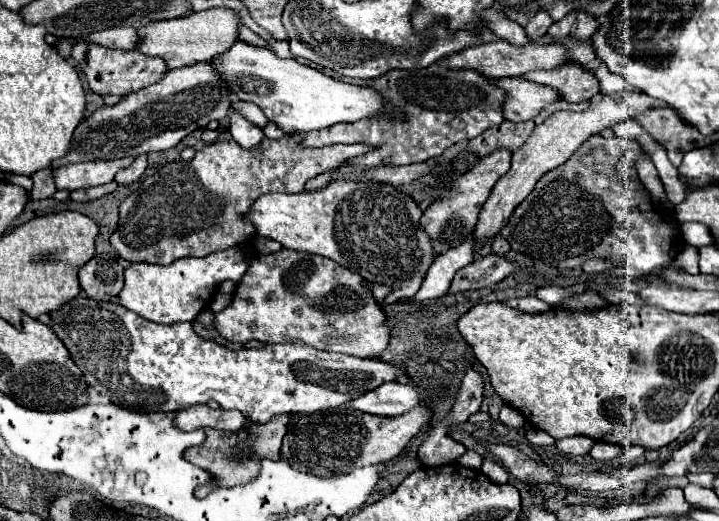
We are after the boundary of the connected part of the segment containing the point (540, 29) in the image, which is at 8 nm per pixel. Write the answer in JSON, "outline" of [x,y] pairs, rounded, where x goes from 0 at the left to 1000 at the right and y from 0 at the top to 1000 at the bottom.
{"outline":[[[750,17],[747,29],[736,36],[730,60],[733,60],[736,71],[752,71],[752,67],[761,63],[761,56],[764,56],[766,44],[769,44],[769,36],[766,36],[766,29],[761,25],[761,17]]]}

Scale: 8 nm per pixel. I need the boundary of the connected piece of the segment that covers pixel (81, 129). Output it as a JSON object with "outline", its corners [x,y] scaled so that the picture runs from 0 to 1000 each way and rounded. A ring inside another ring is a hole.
{"outline":[[[274,121],[255,132],[238,132],[227,155],[207,163],[191,179],[179,179],[157,205],[135,209],[124,228],[115,228],[104,248],[99,290],[76,309],[71,324],[110,309],[166,305],[196,294],[241,286],[255,263],[271,248],[282,248],[293,228],[310,228],[321,205],[321,171],[299,140],[296,121]]]}

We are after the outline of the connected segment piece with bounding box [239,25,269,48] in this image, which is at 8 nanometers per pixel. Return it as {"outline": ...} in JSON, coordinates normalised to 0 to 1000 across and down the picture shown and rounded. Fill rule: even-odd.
{"outline":[[[339,48],[332,50],[332,75],[359,90],[374,90],[373,83]]]}

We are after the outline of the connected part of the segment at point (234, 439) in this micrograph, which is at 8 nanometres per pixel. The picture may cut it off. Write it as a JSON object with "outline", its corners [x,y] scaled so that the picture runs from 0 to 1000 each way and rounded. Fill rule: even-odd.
{"outline":[[[382,797],[374,812],[369,816],[357,816],[357,812],[344,812],[338,823],[327,827],[327,831],[313,831],[313,827],[299,827],[299,823],[282,823],[288,843],[274,854],[274,858],[263,858],[255,877],[285,900],[288,908],[293,908],[296,927],[291,931],[280,931],[271,939],[271,954],[282,958],[288,954],[299,935],[327,935],[327,931],[338,931],[352,923],[360,904],[363,904],[363,889],[352,889],[363,885],[363,881],[377,881],[377,885],[388,885],[388,862],[391,862],[391,843],[399,831],[399,812],[402,812],[405,797]]]}

